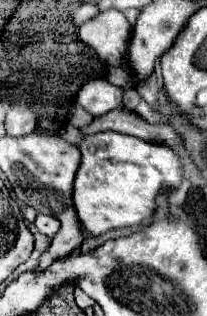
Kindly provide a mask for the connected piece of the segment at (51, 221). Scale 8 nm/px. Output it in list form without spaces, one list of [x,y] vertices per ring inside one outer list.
[[[37,215],[35,225],[37,225],[37,229],[41,233],[45,233],[49,237],[53,237],[53,233],[57,233],[57,229],[59,229],[59,221],[55,217],[51,217],[51,215]]]

